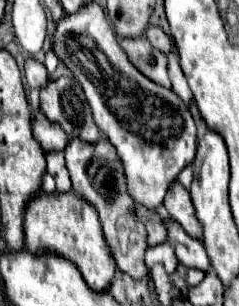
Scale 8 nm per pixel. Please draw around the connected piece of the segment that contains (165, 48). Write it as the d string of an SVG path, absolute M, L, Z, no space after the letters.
M149 26L147 28L147 32L145 32L145 36L147 36L147 40L155 46L155 48L159 48L161 52L169 52L171 50L171 38L159 28L159 26Z

